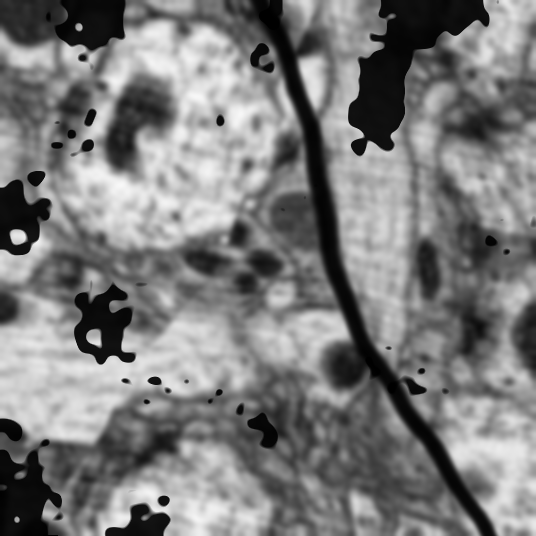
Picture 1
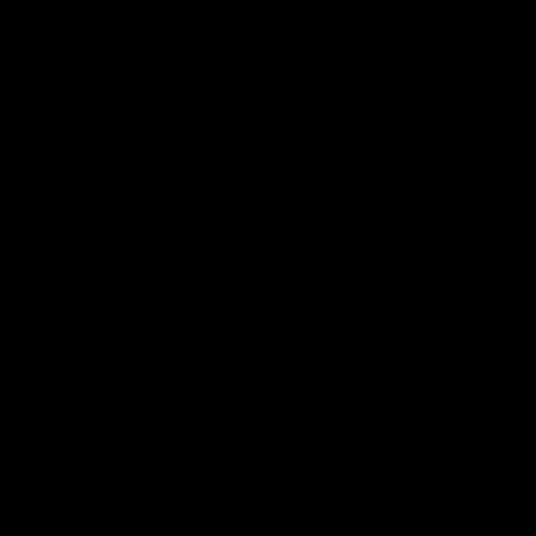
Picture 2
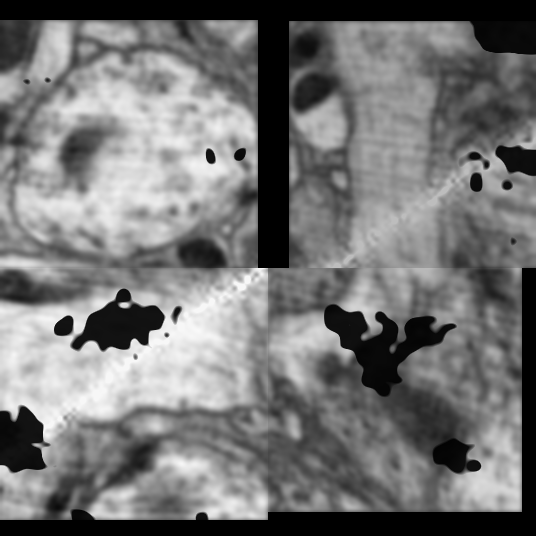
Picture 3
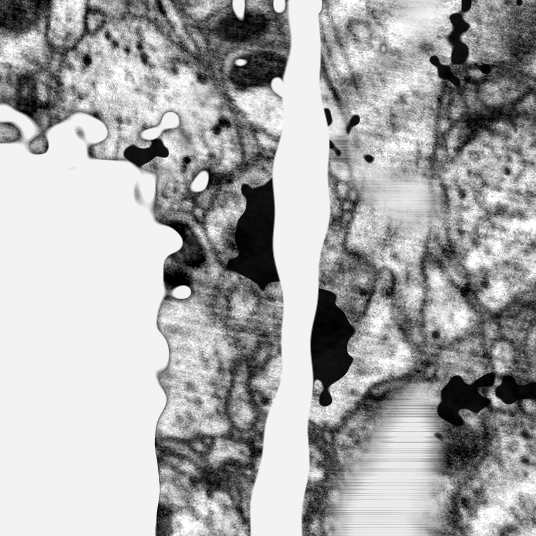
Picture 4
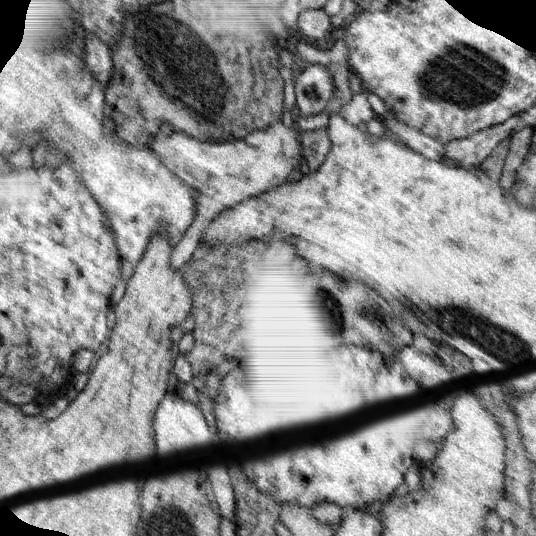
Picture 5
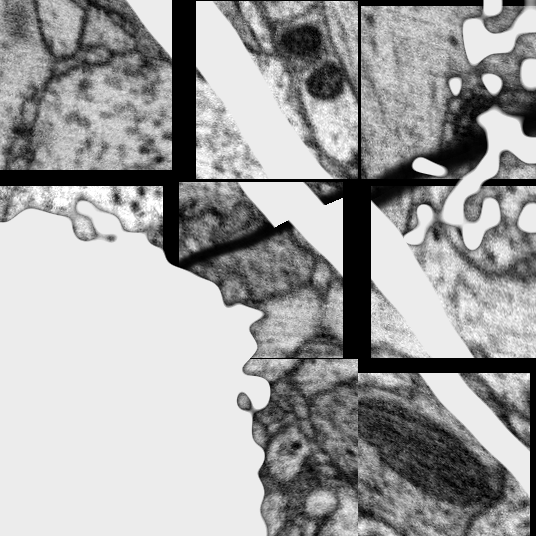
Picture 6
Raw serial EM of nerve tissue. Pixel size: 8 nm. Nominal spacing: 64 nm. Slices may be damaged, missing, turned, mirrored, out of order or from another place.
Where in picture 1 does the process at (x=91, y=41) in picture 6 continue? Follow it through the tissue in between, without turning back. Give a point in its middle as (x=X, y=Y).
(x=167, y=0)

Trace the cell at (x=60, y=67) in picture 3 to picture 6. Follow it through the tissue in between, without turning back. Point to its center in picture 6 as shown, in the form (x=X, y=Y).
(x=62, y=18)

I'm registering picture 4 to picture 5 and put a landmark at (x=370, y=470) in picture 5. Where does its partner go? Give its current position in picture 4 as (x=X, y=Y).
(x=77, y=77)

